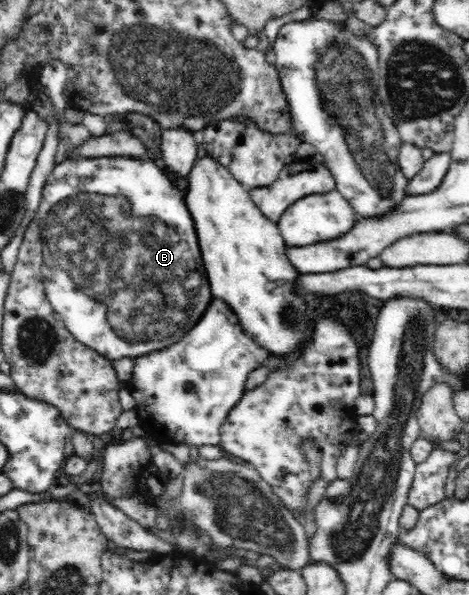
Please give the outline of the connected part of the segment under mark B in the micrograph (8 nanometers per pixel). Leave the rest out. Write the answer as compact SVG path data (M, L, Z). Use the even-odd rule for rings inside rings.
M103 155L103 156L100 156L100 157L98 157L98 158L89 158L89 157L87 157L87 159L86 159L86 160L84 160L84 161L82 161L82 162L74 162L74 160L72 160L72 158L67 158L67 159L66 159L66 160L65 160L65 161L64 161L64 162L62 162L62 163L61 163L61 164L58 164L58 165L57 165L57 166L56 166L56 167L55 167L55 168L54 168L54 169L53 169L53 170L52 170L52 171L51 171L51 172L50 172L50 175L49 175L49 176L48 176L48 179L47 179L47 180L46 180L46 183L45 183L45 186L44 186L44 187L43 187L43 192L42 192L42 195L41 195L41 204L40 204L40 205L39 205L39 210L38 210L38 211L37 211L37 214L36 214L36 221L37 221L37 224L38 224L38 227L40 227L40 231L41 231L41 236L42 236L42 240L44 240L44 242L45 242L45 246L44 246L44 248L43 248L43 250L44 250L44 263L43 263L43 265L42 265L42 270L41 270L41 273L42 273L42 274L43 274L43 284L44 284L44 285L45 285L45 295L46 295L46 296L47 296L47 300L48 300L48 301L49 301L49 303L50 303L50 304L51 304L51 306L52 306L52 309L54 309L54 311L55 311L55 312L56 312L56 313L57 313L57 314L58 314L58 315L59 315L59 317L60 317L60 318L61 318L61 319L62 319L62 322L64 322L64 324L65 324L65 325L66 325L66 328L67 328L67 329L68 329L68 330L69 330L69 331L70 331L70 332L71 332L71 334L72 334L72 336L74 336L74 337L75 337L75 340L76 340L76 341L80 341L80 342L81 342L81 343L82 343L82 344L85 344L85 345L86 345L86 346L89 346L89 347L90 347L90 348L93 348L93 349L94 349L94 350L96 350L96 352L98 352L98 353L100 353L100 355L102 355L102 356L103 356L103 357L104 357L104 358L106 358L106 360L108 360L108 361L117 361L117 360L118 360L118 359L121 359L121 358L126 358L126 357L130 357L130 358L132 358L132 359L133 359L133 358L136 358L136 357L138 357L138 356L142 356L142 354L148 354L148 352L152 352L152 350L160 350L160 348L162 348L162 346L168 346L168 344L166 344L166 342L170 342L170 344L174 344L174 342L178 342L178 340L180 340L180 339L181 339L181 338L182 338L182 337L183 337L183 336L184 336L184 335L185 335L185 334L186 334L186 333L187 333L187 332L188 332L188 331L189 331L189 330L192 330L192 328L194 328L194 325L195 325L195 324L196 324L196 322L198 322L198 319L200 319L200 318L201 318L201 317L202 317L202 316L203 316L203 315L204 315L204 314L205 314L205 313L206 313L206 310L207 310L207 309L208 309L208 308L209 308L209 305L210 305L210 304L211 304L211 301L212 301L212 300L213 300L213 296L212 296L212 293L211 293L211 288L210 288L210 287L209 287L209 282L208 282L208 279L207 279L207 274L206 274L206 272L204 272L204 268L203 268L203 261L202 261L202 260L200 260L200 252L199 252L199 241L198 241L198 236L197 236L197 234L196 234L196 233L195 233L195 224L194 224L194 221L193 221L193 220L191 220L191 216L190 216L190 214L189 214L189 213L188 213L188 211L187 211L187 207L186 207L186 204L185 204L185 203L184 203L184 202L183 202L183 195L182 195L182 194L181 194L181 188L180 188L180 187L178 187L178 186L174 186L174 184L172 184L172 182L170 182L170 180L169 180L169 176L166 176L166 174L164 174L164 172L163 172L163 171L162 171L162 170L161 170L161 169L160 169L160 168L159 168L159 167L158 167L158 166L157 166L157 165L156 165L156 164L155 164L155 163L154 163L154 162L152 162L152 161L149 161L149 160L148 160L148 159L142 159L142 158L137 158L137 157L136 157L136 156L132 156L132 155ZM110 314L112 314L112 316L116 316L116 318L118 318L118 320L116 320L116 322L118 322L118 324L116 324L116 322L114 322L114 320L108 320L108 318L110 318Z

